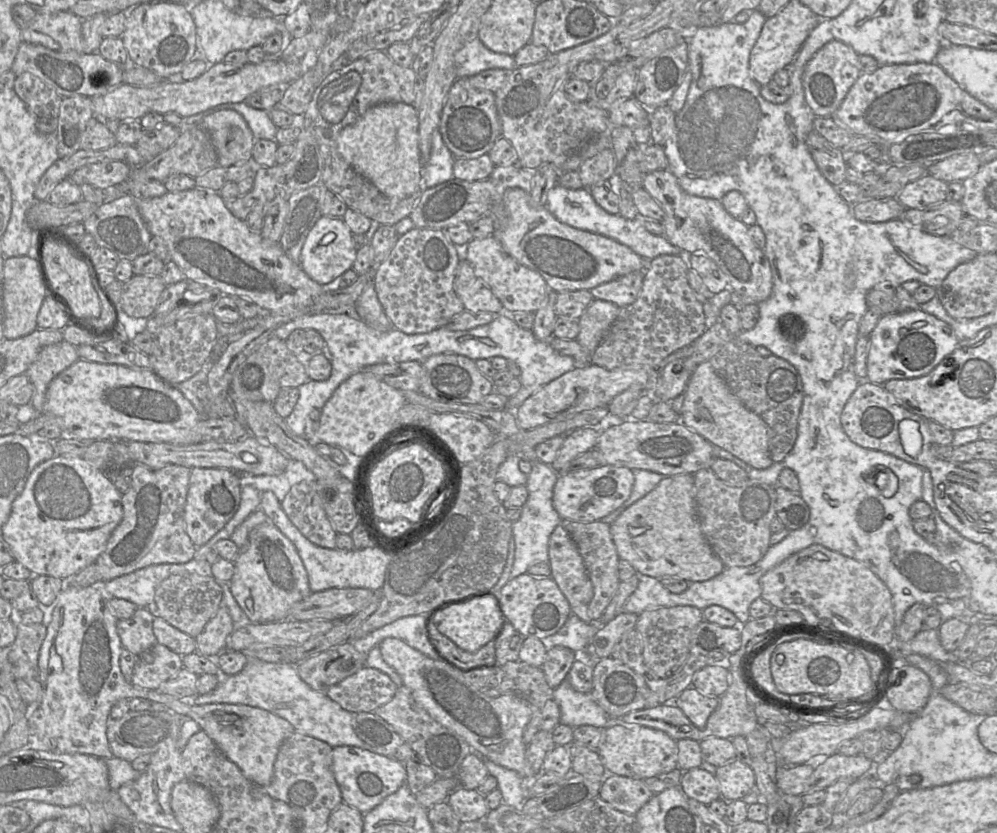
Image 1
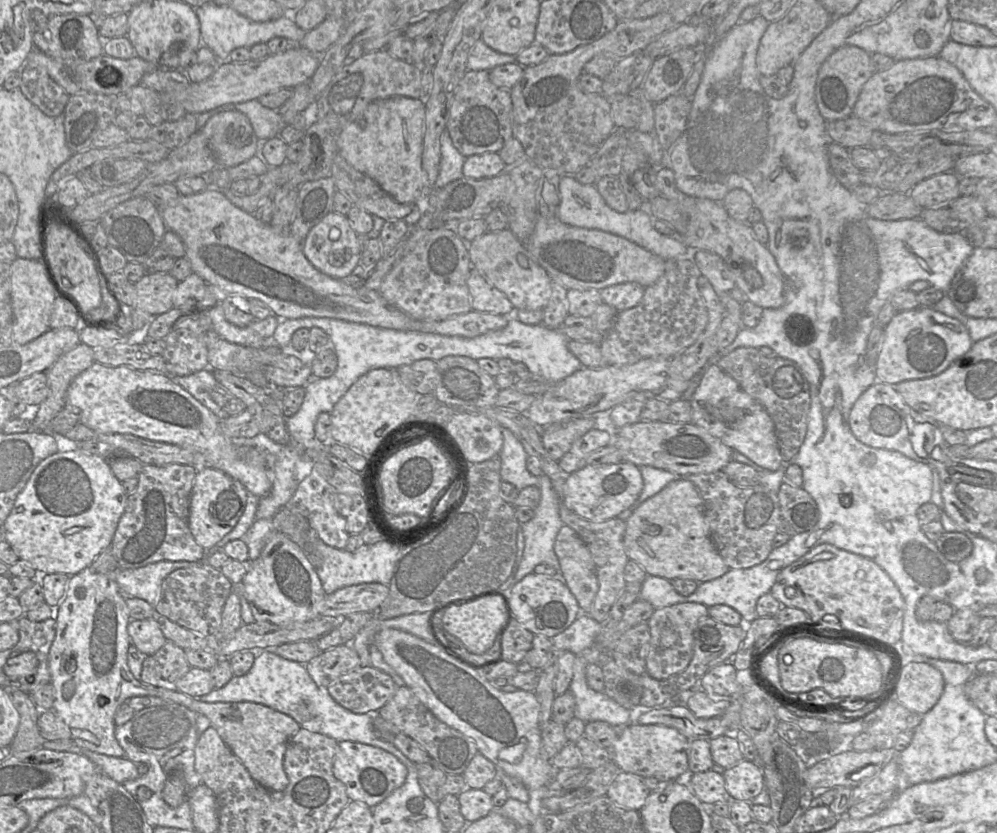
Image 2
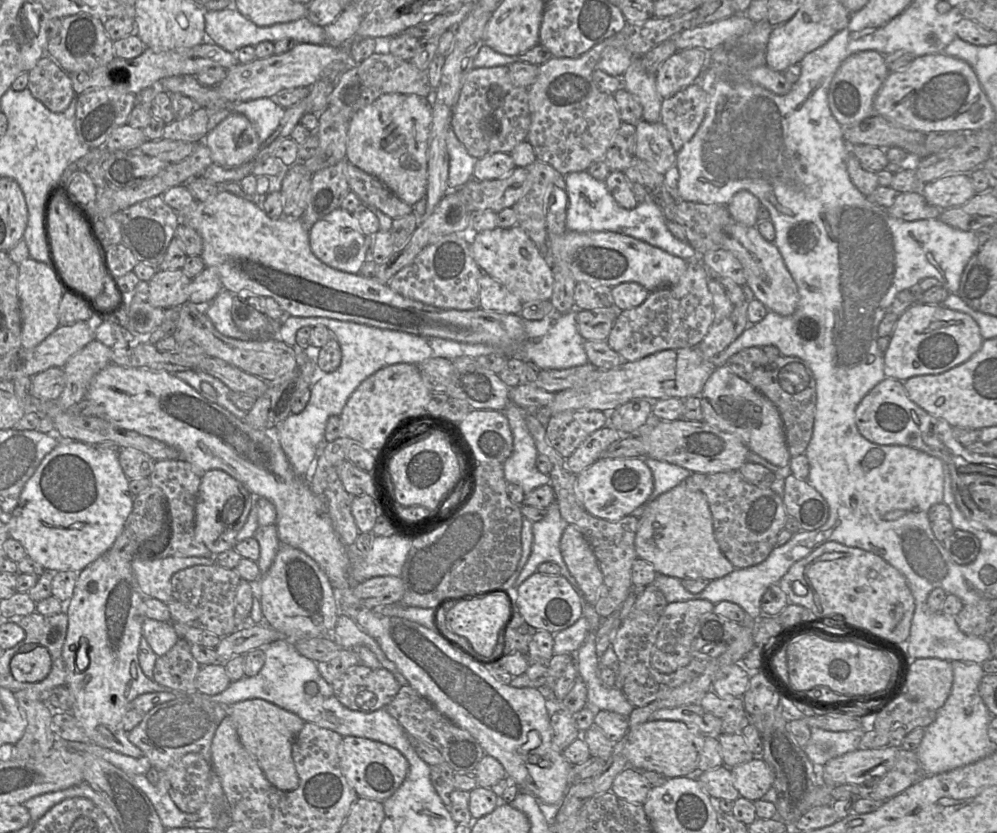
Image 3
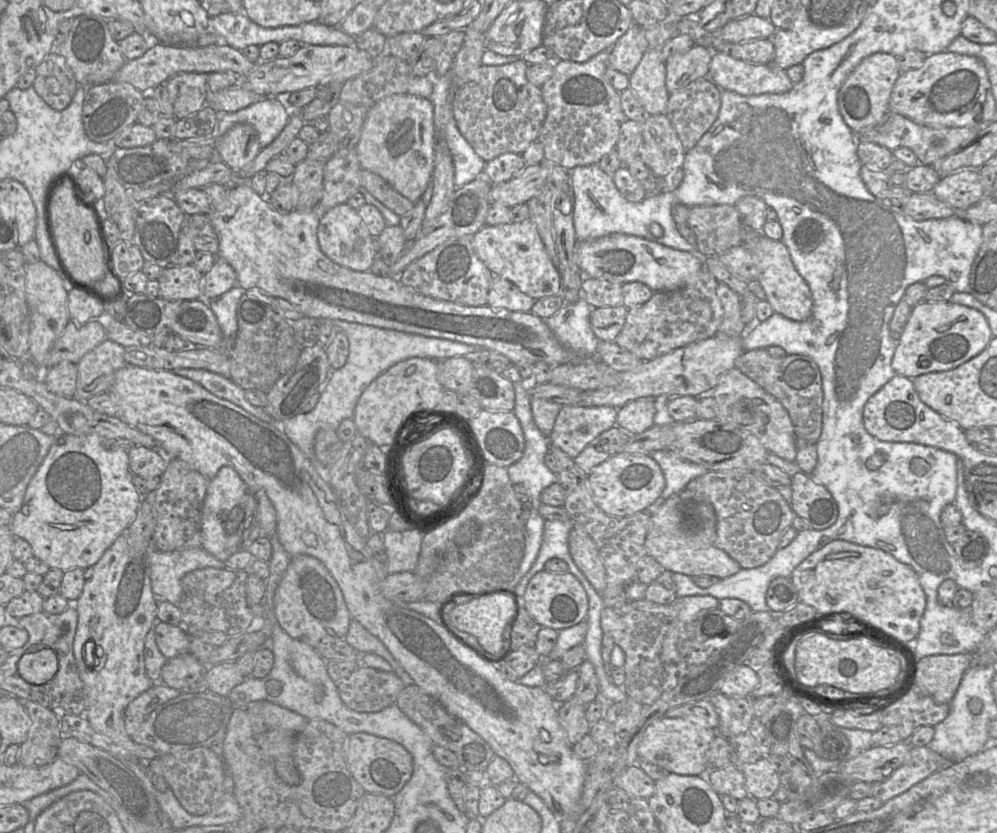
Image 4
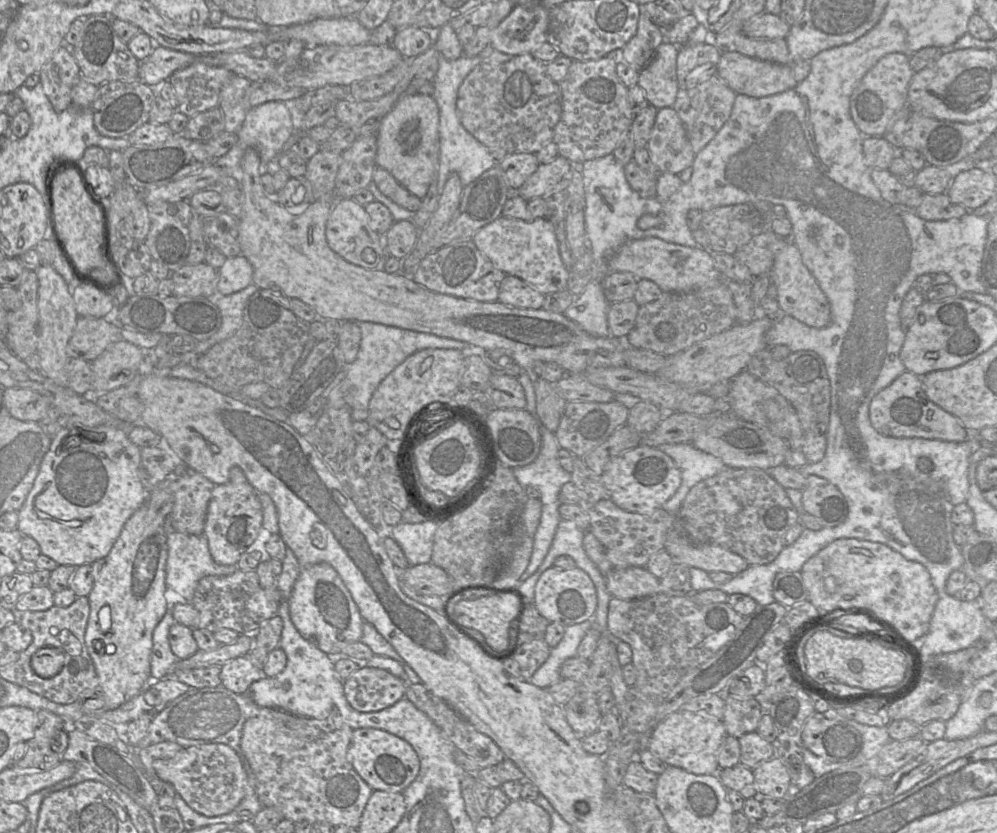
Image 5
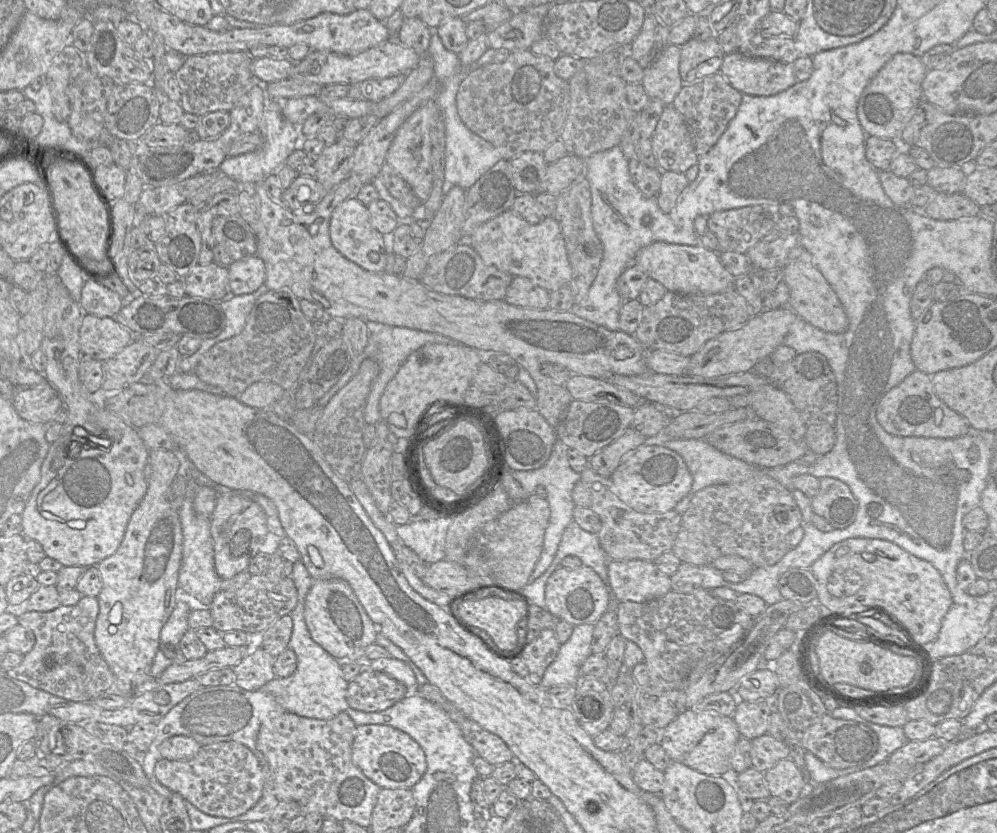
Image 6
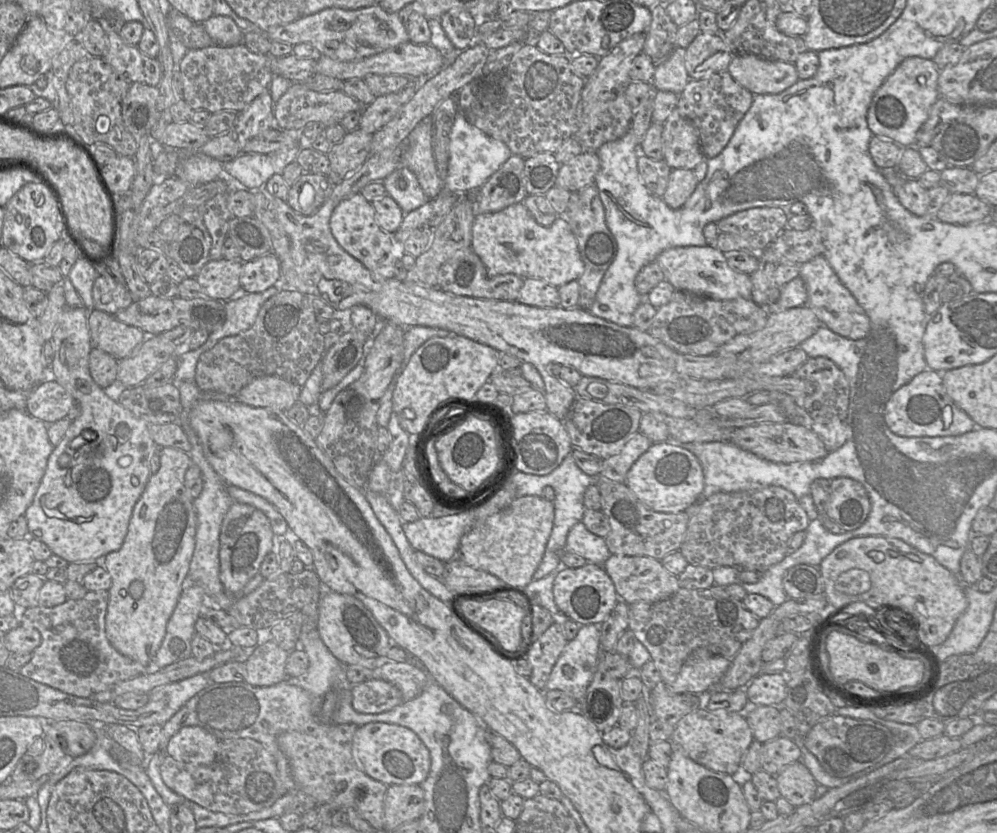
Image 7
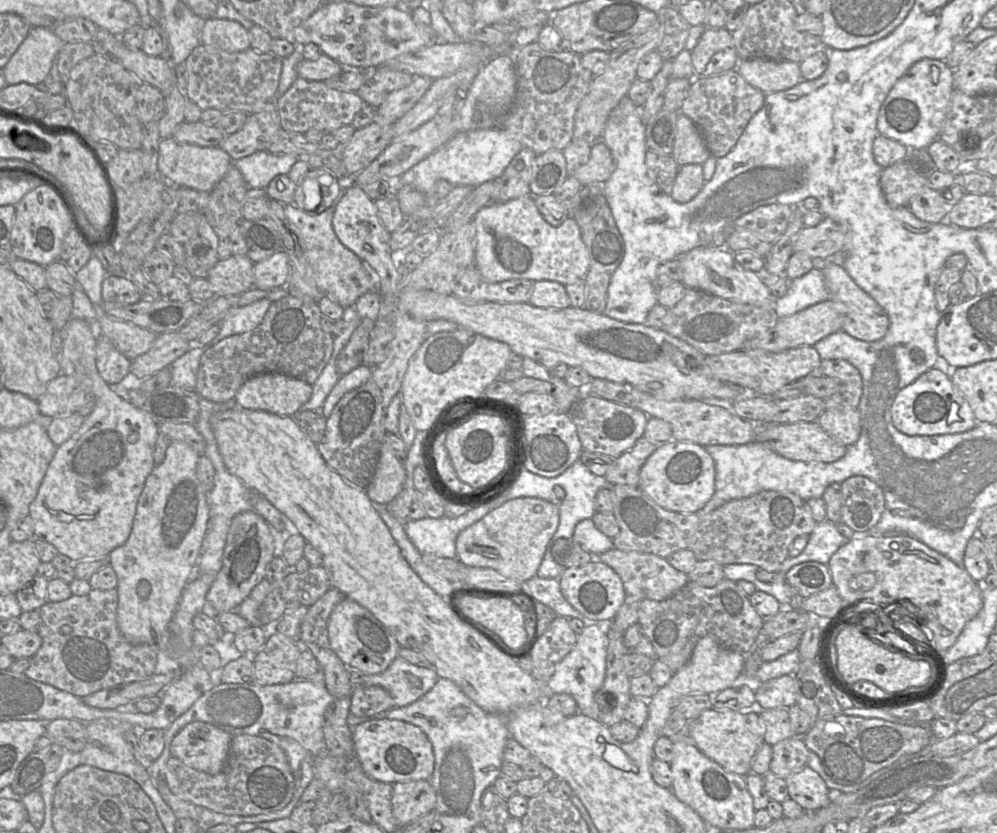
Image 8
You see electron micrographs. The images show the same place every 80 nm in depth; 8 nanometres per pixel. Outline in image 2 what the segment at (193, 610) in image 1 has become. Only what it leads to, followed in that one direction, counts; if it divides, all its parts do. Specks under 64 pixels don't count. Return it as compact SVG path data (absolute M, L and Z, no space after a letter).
M209 563L178 569L162 582L160 601L154 606L155 613L157 617L165 617L188 630L208 637L220 629L222 610L234 587L220 569Z

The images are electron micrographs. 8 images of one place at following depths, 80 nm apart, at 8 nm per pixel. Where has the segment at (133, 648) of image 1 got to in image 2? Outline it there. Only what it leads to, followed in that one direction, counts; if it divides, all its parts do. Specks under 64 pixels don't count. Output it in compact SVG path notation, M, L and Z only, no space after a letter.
M157 618L131 620L127 631L131 644L146 655L156 653L167 642Z

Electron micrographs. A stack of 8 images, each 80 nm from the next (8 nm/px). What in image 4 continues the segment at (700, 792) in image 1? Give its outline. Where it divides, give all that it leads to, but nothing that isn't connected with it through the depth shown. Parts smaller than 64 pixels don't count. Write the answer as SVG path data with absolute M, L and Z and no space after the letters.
M731 764L720 769L709 770L705 776L713 790L720 796L727 795L737 800L748 797L745 777L740 767L736 765Z

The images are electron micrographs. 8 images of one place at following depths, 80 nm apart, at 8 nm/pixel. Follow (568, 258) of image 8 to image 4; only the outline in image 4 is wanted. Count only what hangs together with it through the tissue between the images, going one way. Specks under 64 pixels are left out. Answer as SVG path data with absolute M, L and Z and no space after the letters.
M533 222L484 225L472 235L471 245L479 259L495 276L509 280L533 299L559 295L559 272L553 265Z

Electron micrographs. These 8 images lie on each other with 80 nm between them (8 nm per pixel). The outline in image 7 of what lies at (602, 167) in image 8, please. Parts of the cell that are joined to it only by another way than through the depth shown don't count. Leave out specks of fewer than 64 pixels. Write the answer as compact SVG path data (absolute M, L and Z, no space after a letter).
M586 151L560 165L555 186L570 192L594 184L600 169L597 151Z

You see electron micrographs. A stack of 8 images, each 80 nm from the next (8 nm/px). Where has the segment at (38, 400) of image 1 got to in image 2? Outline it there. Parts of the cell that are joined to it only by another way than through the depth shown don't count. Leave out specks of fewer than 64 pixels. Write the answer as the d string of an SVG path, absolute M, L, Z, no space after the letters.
M80 343L61 355L52 367L44 372L47 375L49 395L39 404L32 430L46 431L51 419L67 405L66 396L71 382L94 362L94 349Z

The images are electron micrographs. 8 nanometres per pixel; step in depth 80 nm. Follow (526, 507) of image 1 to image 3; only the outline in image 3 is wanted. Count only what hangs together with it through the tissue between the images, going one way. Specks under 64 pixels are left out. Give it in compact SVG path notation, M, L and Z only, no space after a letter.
M553 502L547 508L547 513L542 520L533 522L533 542L531 554L512 587L516 587L518 595L519 586L533 573L537 572L538 566L543 562L555 562L563 575L581 595L580 588L574 577L568 571L564 562L560 540L568 522L561 516L557 502Z

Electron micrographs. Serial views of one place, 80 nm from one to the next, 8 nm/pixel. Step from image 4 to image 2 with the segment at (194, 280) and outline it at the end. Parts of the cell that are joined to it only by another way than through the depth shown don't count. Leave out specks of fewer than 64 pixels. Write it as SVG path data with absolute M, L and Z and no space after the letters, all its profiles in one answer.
M169 272L145 274L134 283L132 309L140 309L152 316L168 312L173 308L172 297L178 283Z

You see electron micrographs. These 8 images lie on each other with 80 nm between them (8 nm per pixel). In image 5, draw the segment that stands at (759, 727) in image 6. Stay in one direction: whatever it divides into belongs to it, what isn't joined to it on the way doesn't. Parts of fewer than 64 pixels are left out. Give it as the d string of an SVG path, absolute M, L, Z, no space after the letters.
M725 696L725 711L722 722L727 735L740 738L750 732L756 732L759 721L763 716L763 708L755 699L737 699Z

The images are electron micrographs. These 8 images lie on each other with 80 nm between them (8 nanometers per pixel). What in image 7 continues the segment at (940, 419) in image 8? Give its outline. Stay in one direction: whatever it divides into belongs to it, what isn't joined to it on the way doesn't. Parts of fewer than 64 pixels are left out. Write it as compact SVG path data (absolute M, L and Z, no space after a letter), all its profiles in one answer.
M929 369L891 396L884 409L884 420L891 432L902 437L958 436L976 428L974 421L946 393L941 373Z

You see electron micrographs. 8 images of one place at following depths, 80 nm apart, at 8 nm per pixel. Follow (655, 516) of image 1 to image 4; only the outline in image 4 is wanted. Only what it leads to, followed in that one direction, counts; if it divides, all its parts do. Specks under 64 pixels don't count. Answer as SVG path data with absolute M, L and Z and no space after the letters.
M679 493L669 497L651 516L645 540L647 555L656 559L665 570L690 577L715 576L719 579L732 576L741 566L720 547L717 535L717 518L708 502L681 503Z

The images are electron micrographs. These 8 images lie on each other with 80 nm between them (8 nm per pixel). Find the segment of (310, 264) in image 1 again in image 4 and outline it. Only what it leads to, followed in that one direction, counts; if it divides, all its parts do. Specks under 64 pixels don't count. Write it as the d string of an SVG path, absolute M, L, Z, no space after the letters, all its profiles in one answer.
M347 203L337 205L324 213L319 222L318 244L321 251L333 262L355 271L369 271L377 258L374 237L369 233L357 210Z

